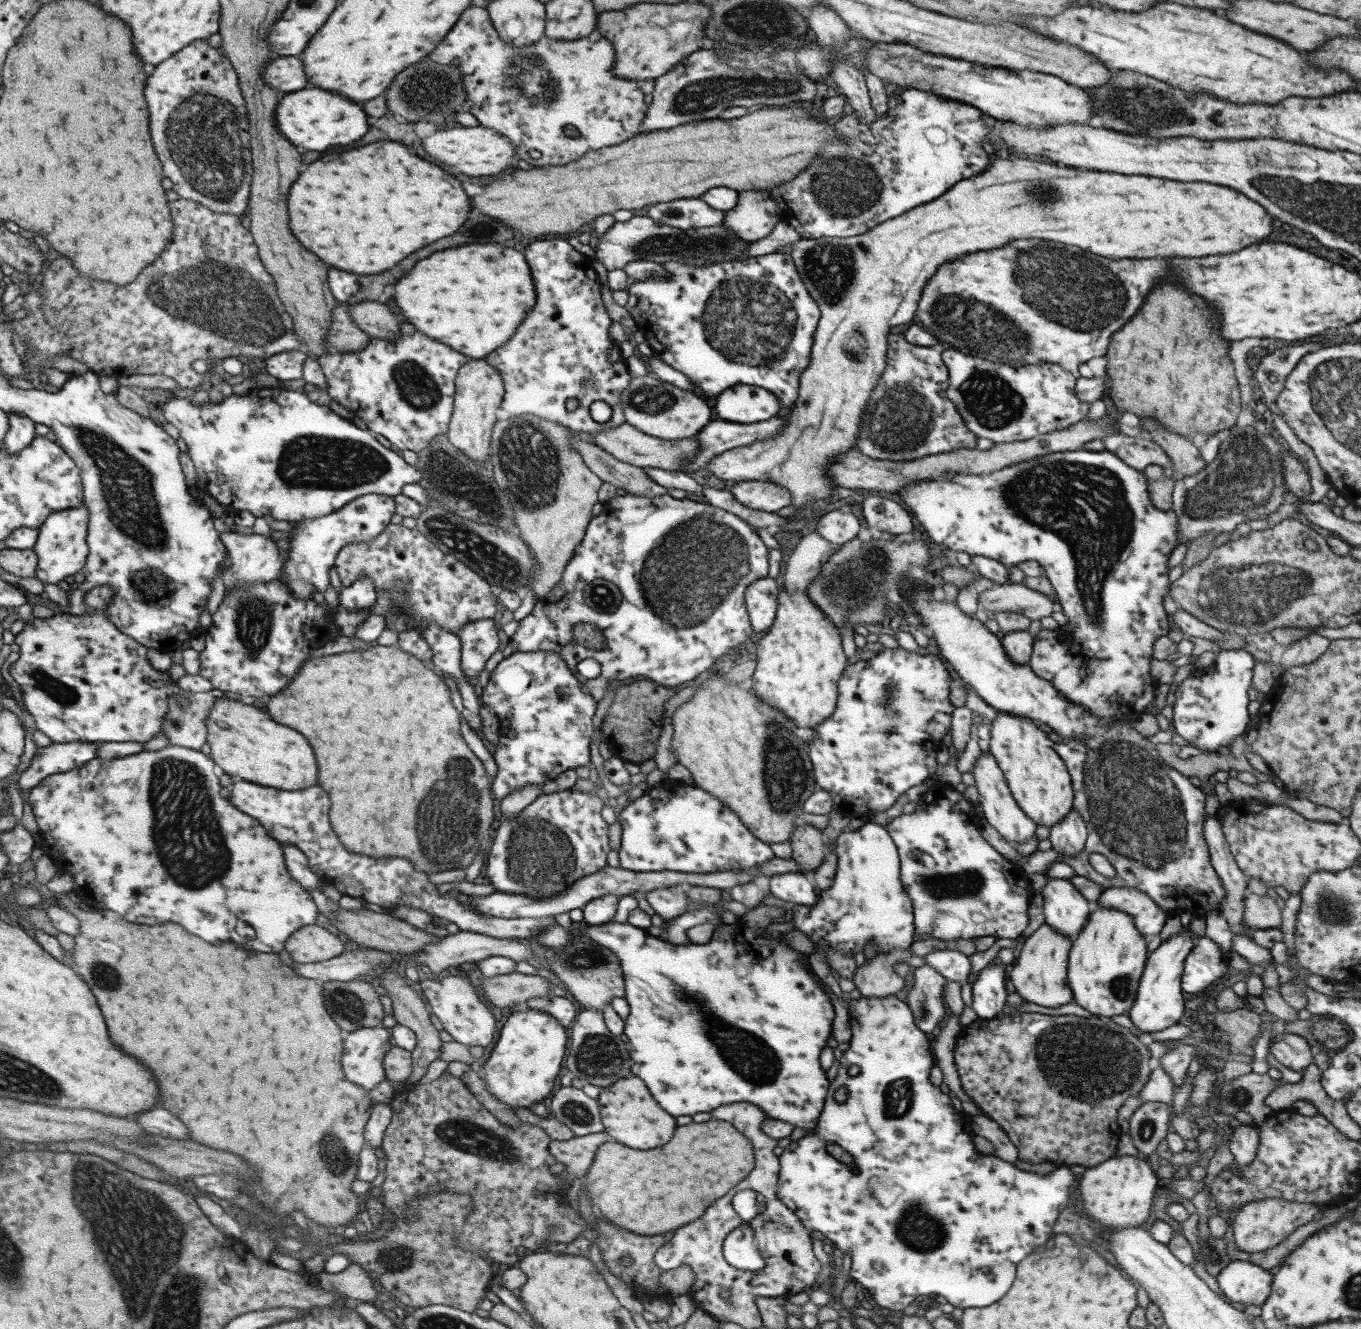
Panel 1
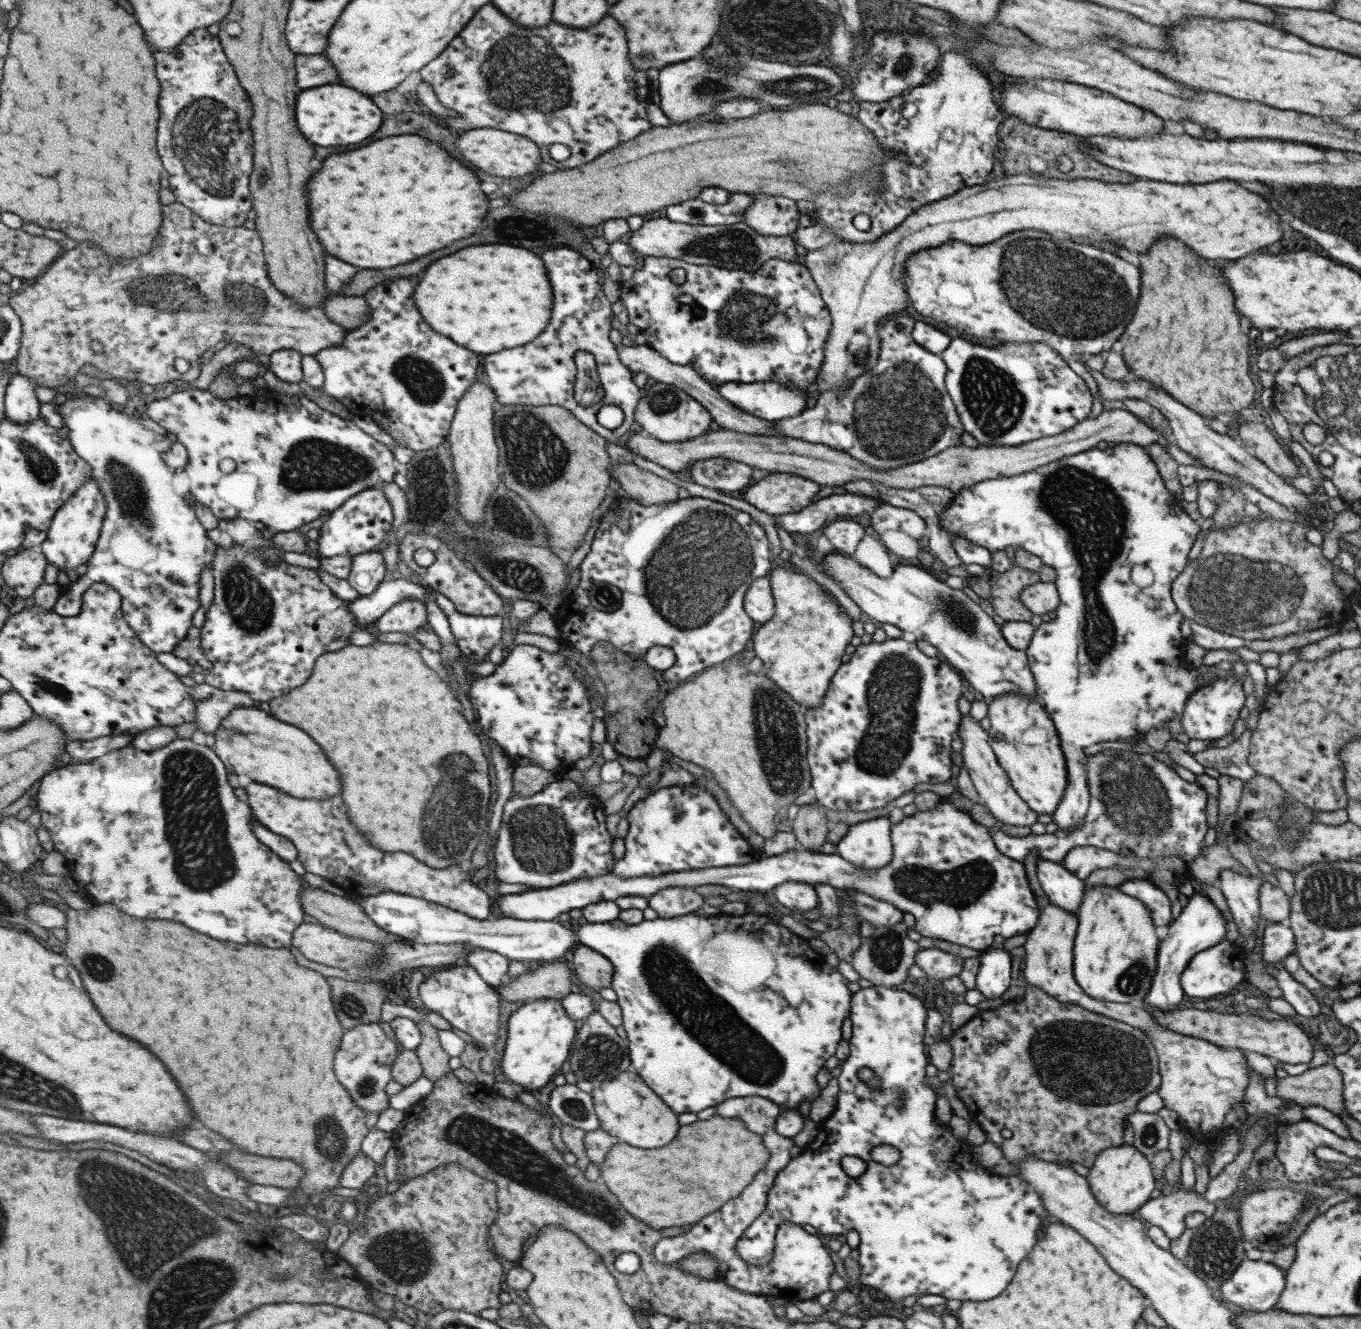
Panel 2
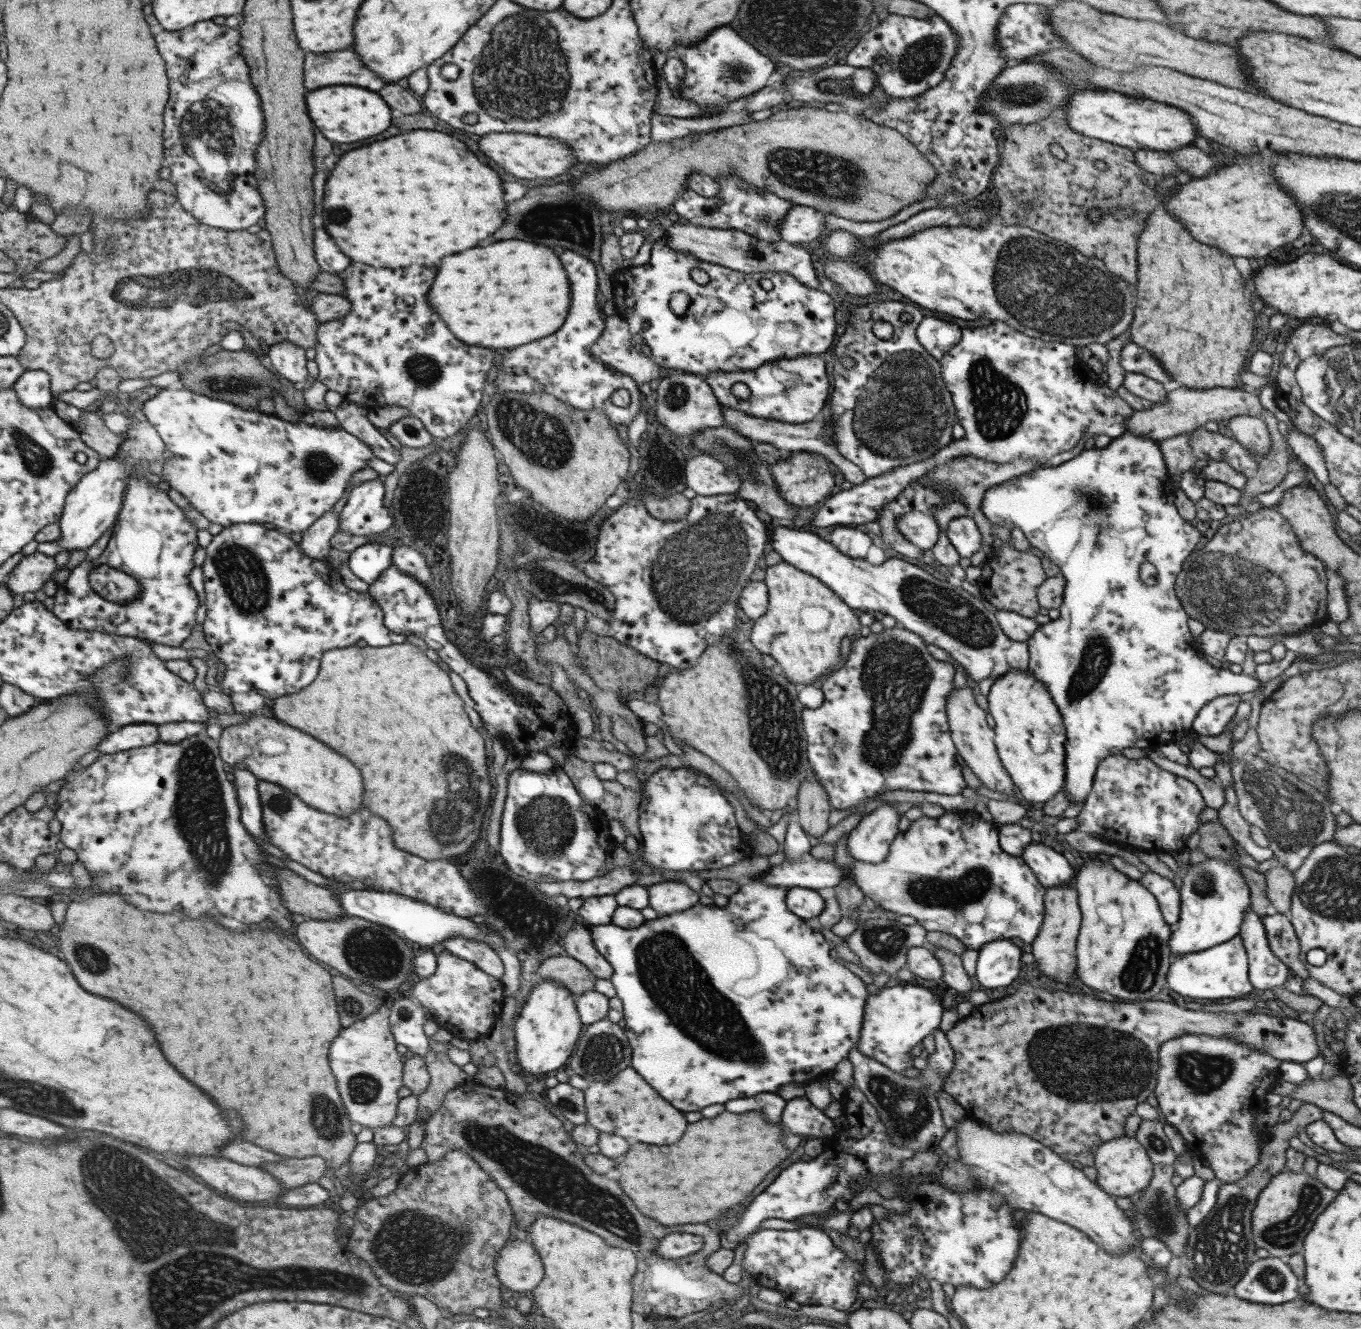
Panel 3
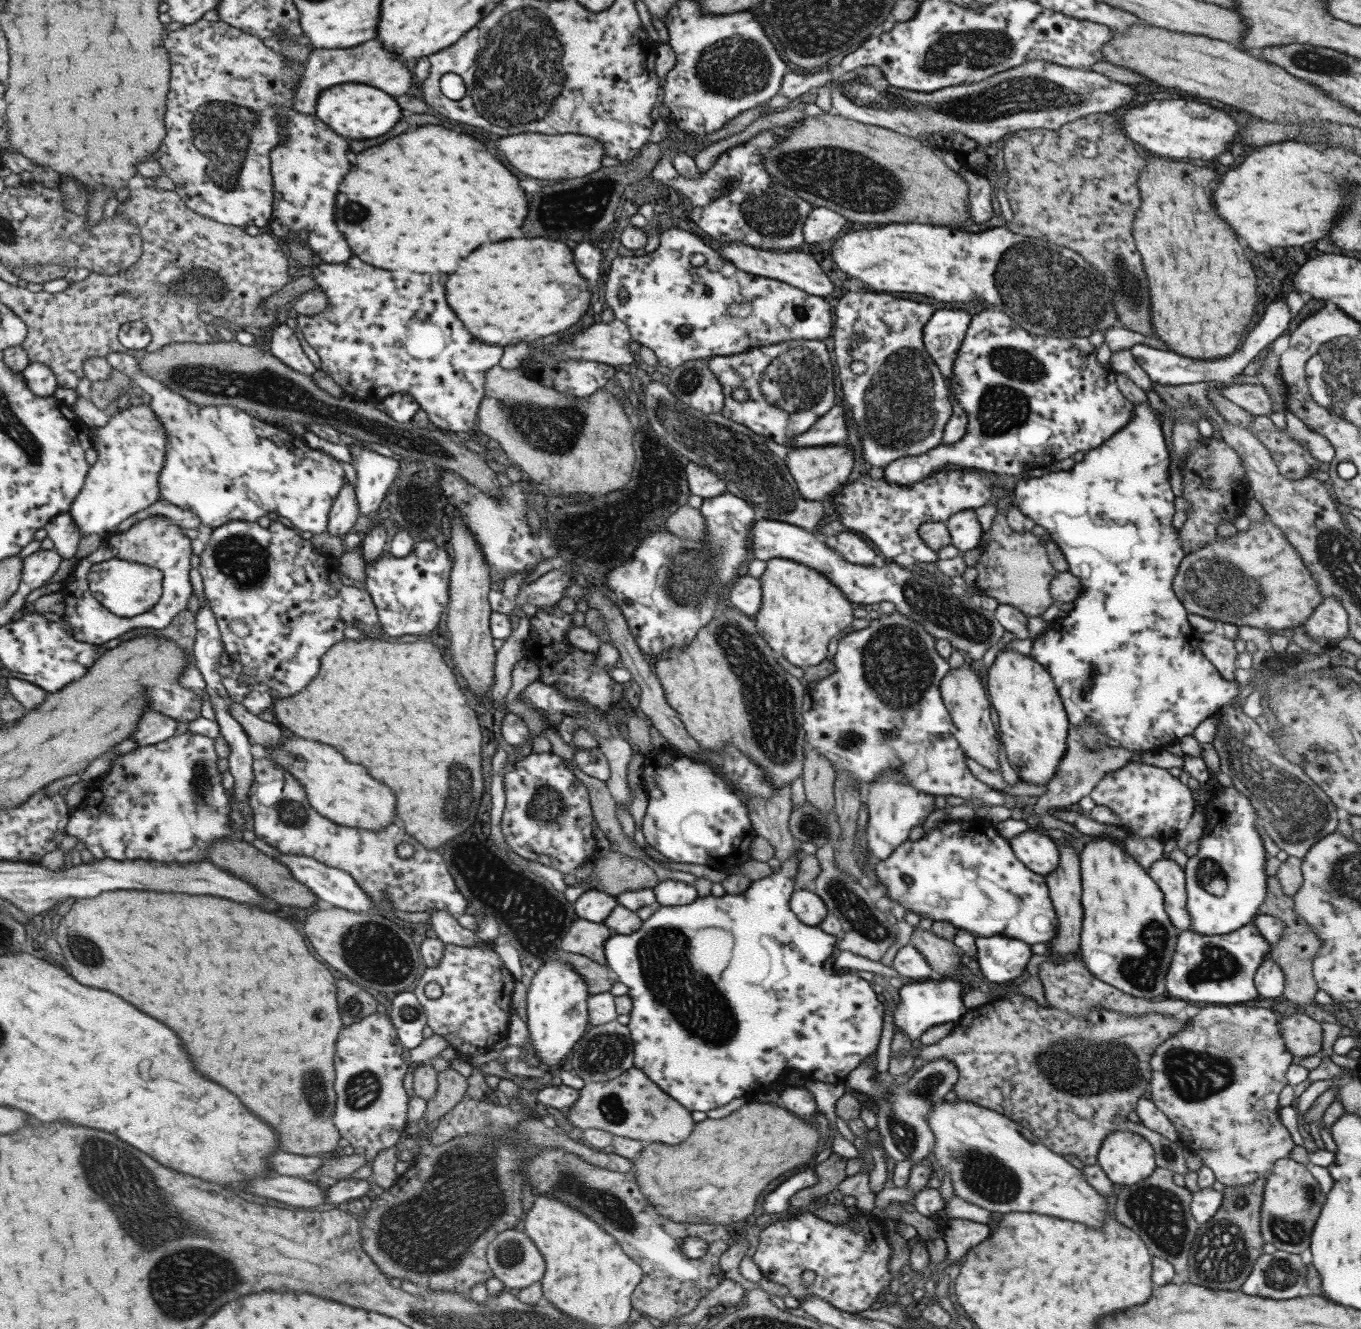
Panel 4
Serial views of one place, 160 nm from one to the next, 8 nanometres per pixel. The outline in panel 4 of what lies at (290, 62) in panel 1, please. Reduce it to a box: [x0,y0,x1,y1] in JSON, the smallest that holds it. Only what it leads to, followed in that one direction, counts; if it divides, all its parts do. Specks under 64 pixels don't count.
[296,40,413,116]

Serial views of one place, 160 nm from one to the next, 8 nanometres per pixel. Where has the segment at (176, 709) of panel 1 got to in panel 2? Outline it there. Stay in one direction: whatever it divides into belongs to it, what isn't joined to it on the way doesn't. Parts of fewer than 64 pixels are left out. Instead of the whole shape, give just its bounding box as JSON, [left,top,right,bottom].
[197,689,257,734]

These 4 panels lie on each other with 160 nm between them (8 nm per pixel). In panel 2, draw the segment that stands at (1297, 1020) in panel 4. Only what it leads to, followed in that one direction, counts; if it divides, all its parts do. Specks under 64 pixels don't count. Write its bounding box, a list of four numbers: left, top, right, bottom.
[946,986,1314,1168]

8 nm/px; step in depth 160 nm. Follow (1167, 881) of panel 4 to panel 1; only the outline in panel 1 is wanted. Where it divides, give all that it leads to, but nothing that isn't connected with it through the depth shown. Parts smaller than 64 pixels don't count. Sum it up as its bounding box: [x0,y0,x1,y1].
[1093,887,1166,938]

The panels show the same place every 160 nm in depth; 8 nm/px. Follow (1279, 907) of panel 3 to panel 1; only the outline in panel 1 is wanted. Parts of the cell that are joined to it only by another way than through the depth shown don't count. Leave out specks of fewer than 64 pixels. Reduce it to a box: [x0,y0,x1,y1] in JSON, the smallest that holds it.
[1242,893,1282,931]

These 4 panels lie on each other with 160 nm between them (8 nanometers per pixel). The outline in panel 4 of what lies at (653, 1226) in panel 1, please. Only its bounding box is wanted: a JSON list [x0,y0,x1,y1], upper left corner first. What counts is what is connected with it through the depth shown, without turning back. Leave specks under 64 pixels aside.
[632,1104,819,1225]

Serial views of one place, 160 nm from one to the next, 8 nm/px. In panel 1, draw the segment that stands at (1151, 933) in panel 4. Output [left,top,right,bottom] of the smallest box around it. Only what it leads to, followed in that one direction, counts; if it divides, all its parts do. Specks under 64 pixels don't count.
[1066,905,1148,1020]

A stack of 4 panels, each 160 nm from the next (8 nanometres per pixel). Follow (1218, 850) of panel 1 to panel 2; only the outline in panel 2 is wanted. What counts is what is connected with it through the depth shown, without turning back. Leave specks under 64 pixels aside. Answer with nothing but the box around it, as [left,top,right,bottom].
[1218,869,1262,952]

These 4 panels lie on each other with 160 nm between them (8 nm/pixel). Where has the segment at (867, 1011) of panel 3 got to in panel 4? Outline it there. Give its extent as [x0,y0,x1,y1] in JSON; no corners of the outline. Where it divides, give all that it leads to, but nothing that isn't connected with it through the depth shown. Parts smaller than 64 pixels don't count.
[893,975,967,1040]

